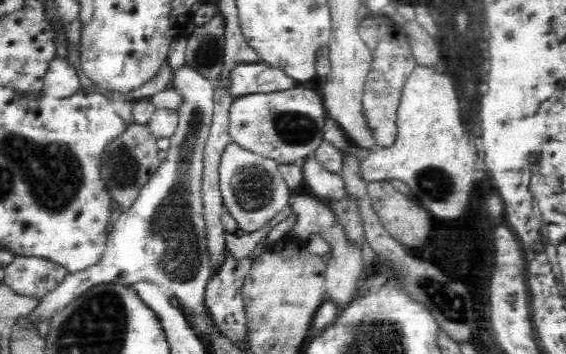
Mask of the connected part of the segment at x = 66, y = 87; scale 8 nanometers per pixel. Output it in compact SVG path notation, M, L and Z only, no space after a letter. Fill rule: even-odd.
M58 55L51 59L44 76L41 93L63 99L79 91L81 84L75 68L67 62L67 58Z

